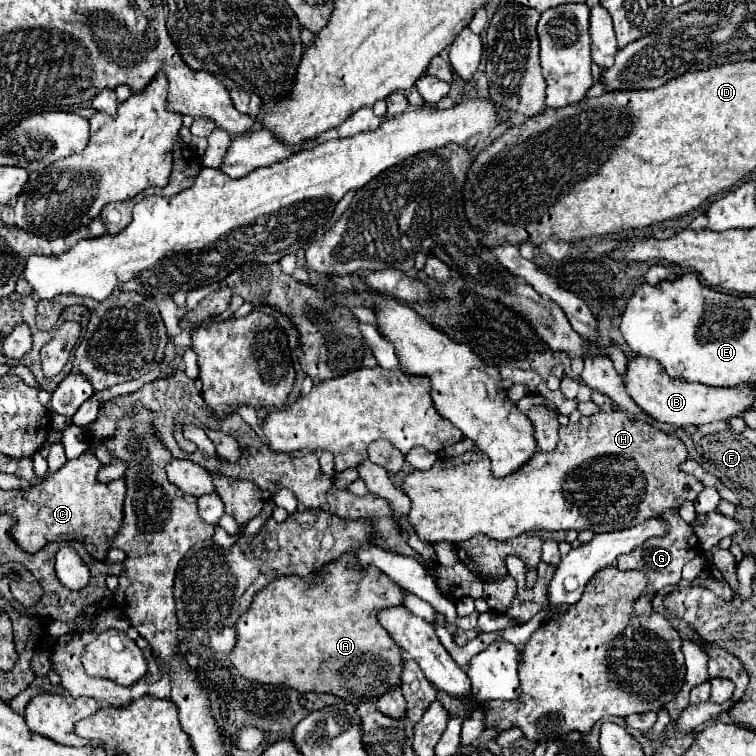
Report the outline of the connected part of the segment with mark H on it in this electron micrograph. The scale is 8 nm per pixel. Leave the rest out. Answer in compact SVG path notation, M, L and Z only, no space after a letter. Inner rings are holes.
M612 410L582 418L578 424L560 426L558 446L552 452L536 452L528 464L504 478L494 478L490 458L478 450L472 450L462 456L438 458L436 464L426 472L410 472L400 484L400 490L412 500L408 522L412 522L418 538L428 544L456 544L470 540L476 534L486 534L494 540L510 540L524 532L536 530L554 532L588 528L598 534L632 528L654 516L660 516L668 508L680 508L686 500L694 502L704 486L694 476L680 470L680 464L686 460L688 452L678 436L666 434L642 418L630 418L620 410Z

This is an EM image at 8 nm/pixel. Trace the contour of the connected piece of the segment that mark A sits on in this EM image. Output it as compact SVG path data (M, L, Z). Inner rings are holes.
M346 552L332 564L326 564L312 586L298 576L282 576L264 588L264 592L258 592L250 610L236 622L238 644L230 654L232 664L248 680L290 686L298 692L334 694L352 704L376 702L382 694L400 686L404 670L402 648L382 628L378 612L402 606L404 594L406 590L376 566L360 566L356 554L352 552Z

